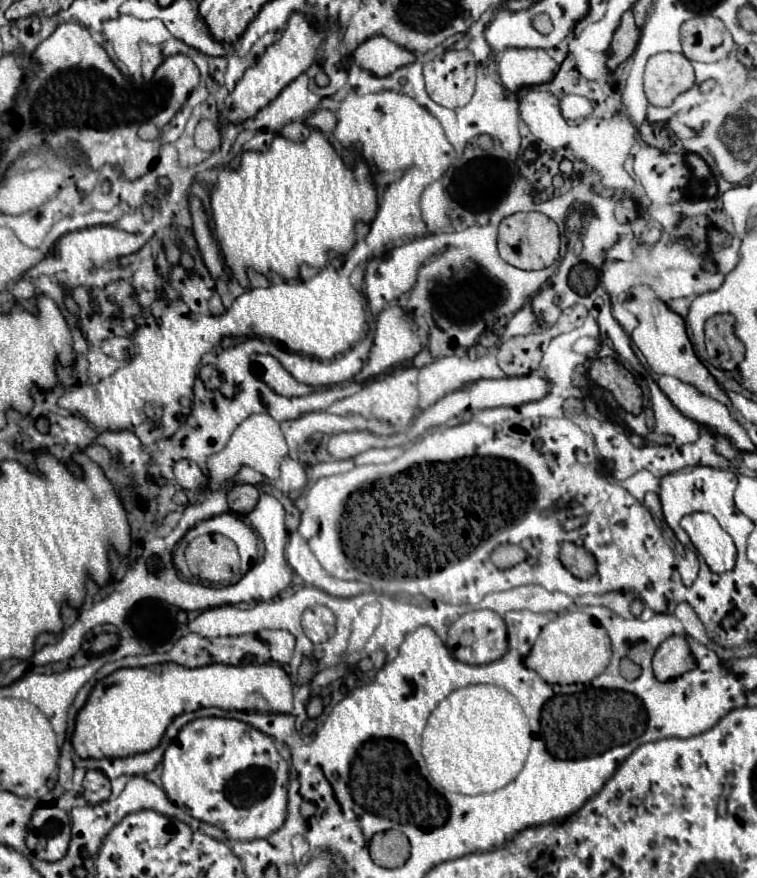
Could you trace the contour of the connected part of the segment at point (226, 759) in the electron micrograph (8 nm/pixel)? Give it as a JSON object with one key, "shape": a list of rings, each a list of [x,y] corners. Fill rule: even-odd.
{"shape":[[[202,717],[190,721],[166,749],[162,767],[162,787],[170,801],[178,807],[188,807],[194,819],[220,827],[232,839],[262,839],[282,827],[286,819],[288,763],[280,757],[274,741],[248,723],[226,717]],[[242,795],[248,795],[250,799],[244,801]]]}

